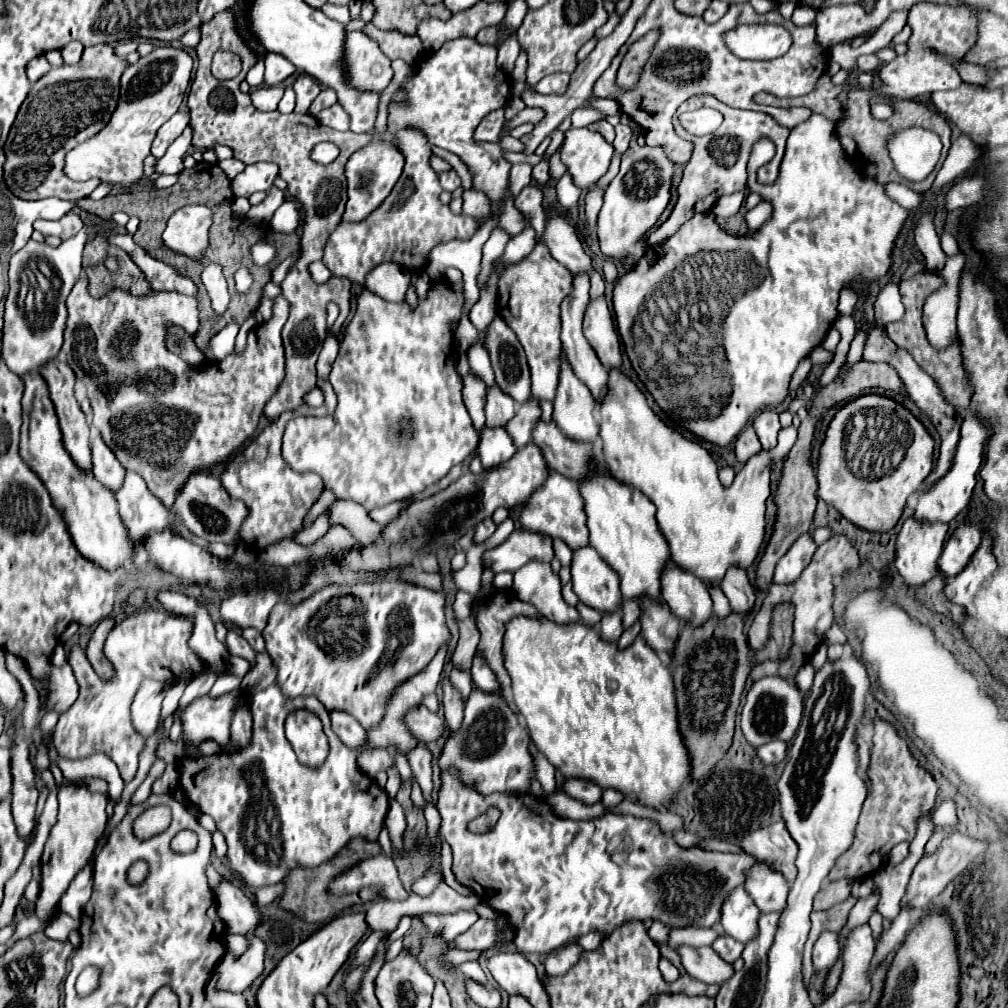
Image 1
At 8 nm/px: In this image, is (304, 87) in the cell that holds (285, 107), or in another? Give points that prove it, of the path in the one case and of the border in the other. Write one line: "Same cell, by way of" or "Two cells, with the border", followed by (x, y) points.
Two cells, with the border (291, 87), (294, 89), (296, 99), (296, 107), (294, 111)

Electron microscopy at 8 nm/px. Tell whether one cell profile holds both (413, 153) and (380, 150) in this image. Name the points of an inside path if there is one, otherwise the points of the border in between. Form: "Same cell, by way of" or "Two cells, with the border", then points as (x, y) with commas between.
Two cells, with the border (342, 220), (346, 222), (361, 222), (365, 220), (392, 193), (396, 182), (398, 182), (402, 175), (405, 160), (404, 155), (391, 143), (390, 138)

